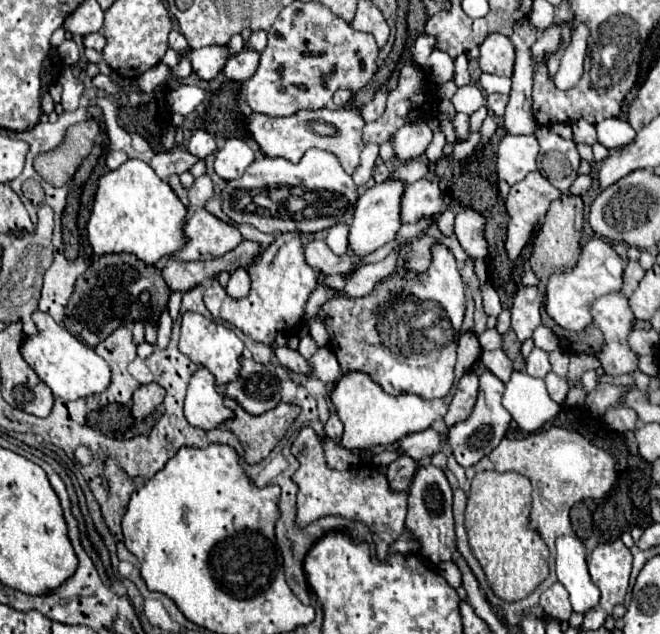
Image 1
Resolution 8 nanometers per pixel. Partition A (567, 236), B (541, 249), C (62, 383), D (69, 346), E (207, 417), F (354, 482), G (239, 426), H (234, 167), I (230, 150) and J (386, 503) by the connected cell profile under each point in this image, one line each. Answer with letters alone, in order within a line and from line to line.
A B
C D
E
F J
G
H I

